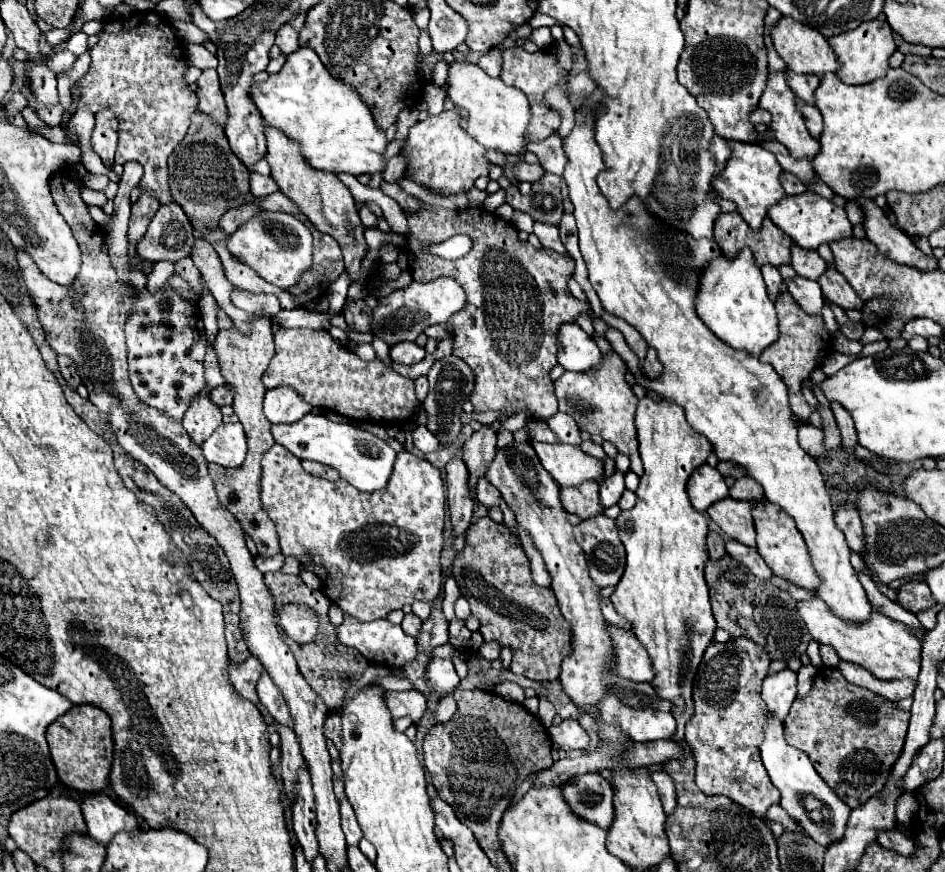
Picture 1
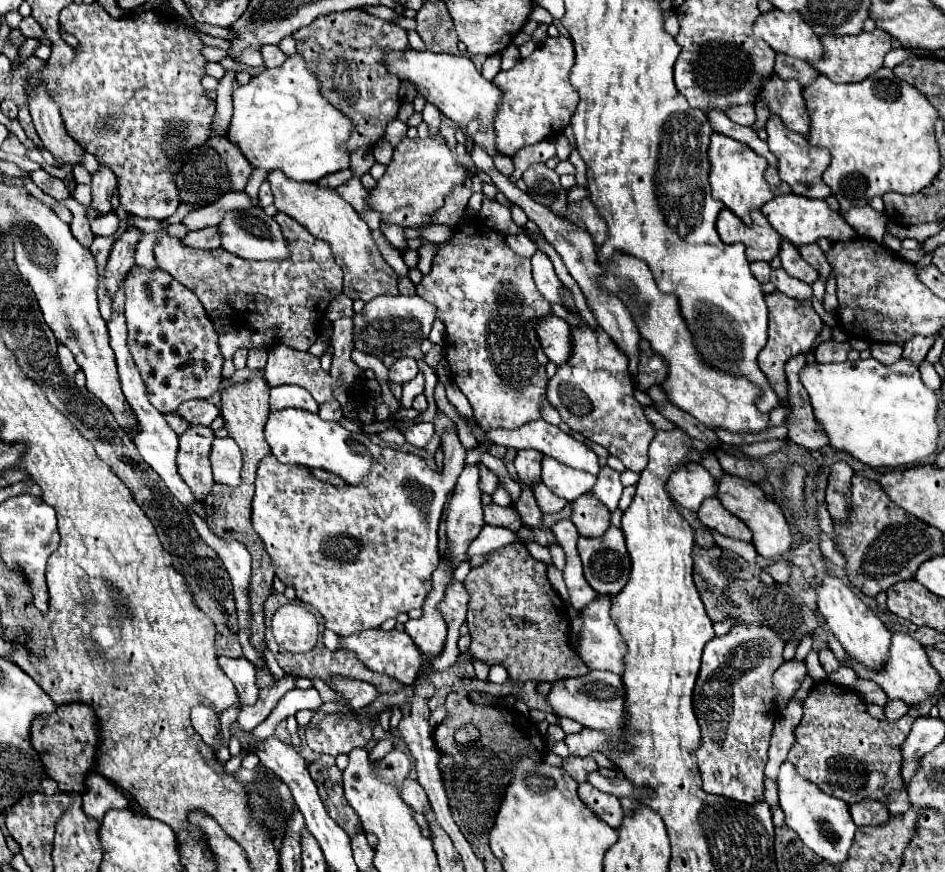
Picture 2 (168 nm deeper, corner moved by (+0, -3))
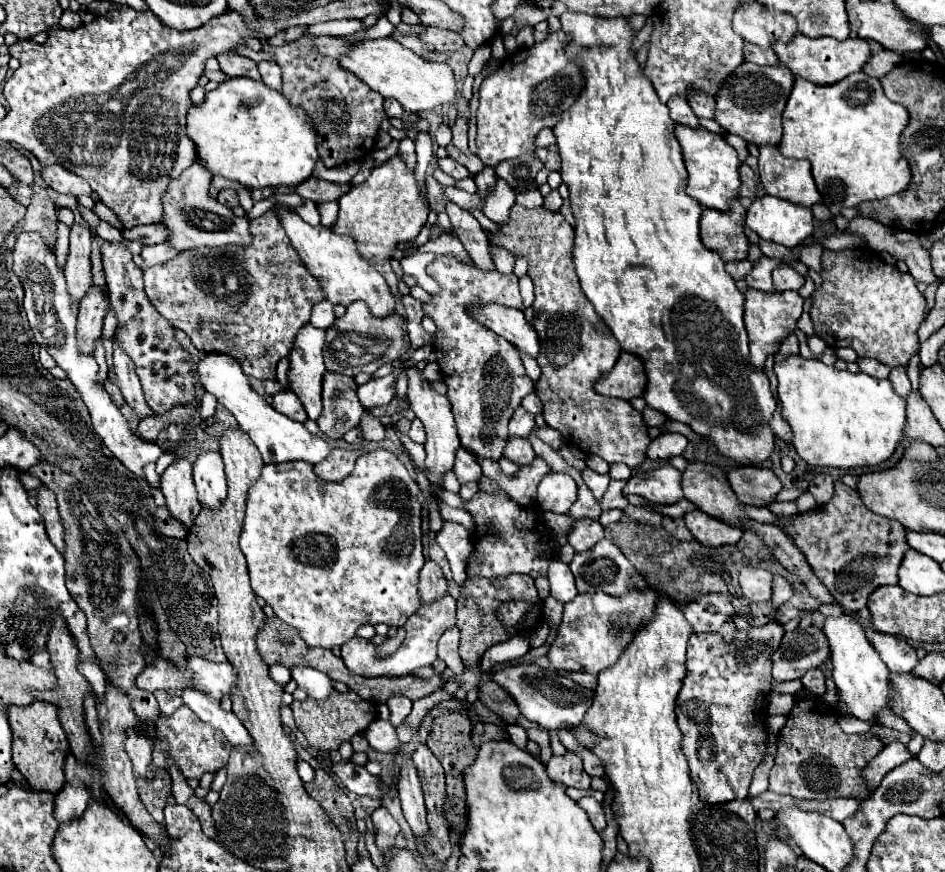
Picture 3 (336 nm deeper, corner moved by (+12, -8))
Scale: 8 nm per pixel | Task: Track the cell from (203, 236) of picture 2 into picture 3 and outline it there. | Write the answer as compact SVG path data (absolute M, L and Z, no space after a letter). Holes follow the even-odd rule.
M162 242L162 244L154 244L154 246L144 246L142 248L142 252L140 252L140 256L142 256L142 270L146 270L146 268L150 268L150 266L156 266L156 264L164 264L164 262L168 262L170 258L174 258L178 254L178 250L174 250L174 248L170 248L170 244L166 244L166 242Z

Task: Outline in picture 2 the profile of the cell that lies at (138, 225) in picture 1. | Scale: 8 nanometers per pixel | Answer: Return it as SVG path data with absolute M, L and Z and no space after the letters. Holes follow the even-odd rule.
M130 227L114 243L114 249L112 249L112 253L108 257L108 265L106 265L106 287L108 287L110 297L114 297L114 293L118 291L118 285L120 285L122 277L126 275L126 271L132 269L134 249L136 249L136 243L140 241L140 237L142 237L142 231L138 227Z

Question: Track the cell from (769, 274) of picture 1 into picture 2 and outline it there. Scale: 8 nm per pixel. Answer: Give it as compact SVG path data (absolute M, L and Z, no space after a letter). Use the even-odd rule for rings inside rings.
M766 261L750 263L750 269L752 269L752 273L756 275L756 279L758 279L760 283L768 283L768 281L770 281L770 271L772 271L770 263L766 263Z

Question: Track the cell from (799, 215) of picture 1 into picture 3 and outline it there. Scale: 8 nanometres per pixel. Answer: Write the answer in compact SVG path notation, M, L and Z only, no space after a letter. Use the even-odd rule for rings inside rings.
M776 196L756 198L746 210L746 224L760 238L794 248L814 232L814 216L810 208L794 206Z

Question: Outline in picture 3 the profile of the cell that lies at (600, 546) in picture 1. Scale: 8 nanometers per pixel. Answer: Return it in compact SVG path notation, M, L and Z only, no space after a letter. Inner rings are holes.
M600 540L592 550L580 552L574 556L570 570L576 578L576 588L578 592L596 592L602 590L610 596L622 596L626 594L630 588L634 588L642 576L632 568L632 564L628 562L628 558L622 554L622 550L618 546L614 546L610 540Z

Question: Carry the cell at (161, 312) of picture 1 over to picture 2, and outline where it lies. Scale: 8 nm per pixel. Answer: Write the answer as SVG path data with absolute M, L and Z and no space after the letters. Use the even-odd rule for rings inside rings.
M134 265L126 279L126 323L128 323L128 349L134 357L134 363L144 379L148 401L160 413L176 411L184 401L190 399L208 399L214 395L222 381L222 363L224 357L220 353L218 335L208 319L200 299L186 289L182 283L172 279L166 271L148 271L144 267Z

